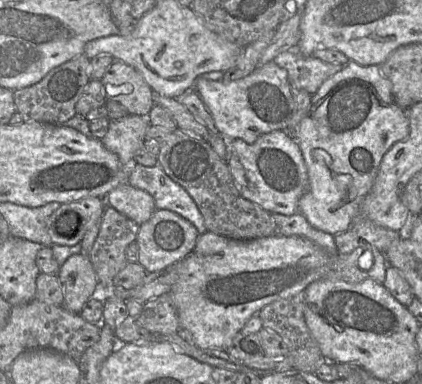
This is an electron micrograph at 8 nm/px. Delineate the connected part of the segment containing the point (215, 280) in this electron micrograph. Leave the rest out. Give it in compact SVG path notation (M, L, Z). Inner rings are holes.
M206 231L198 237L193 250L174 265L176 280L169 294L177 311L180 330L190 333L192 344L201 349L225 351L249 318L258 314L269 303L292 298L312 282L324 277L342 278L350 282L361 282L370 278L383 284L386 268L390 264L385 255L370 244L356 247L346 254L331 255L312 240L299 235L285 236L276 233L249 240L235 240ZM366 251L372 255L369 269L363 269L359 265L359 258Z

